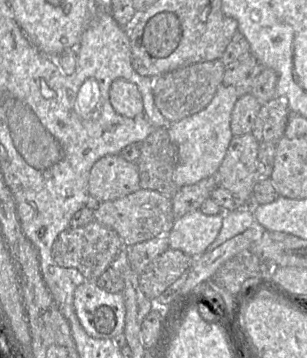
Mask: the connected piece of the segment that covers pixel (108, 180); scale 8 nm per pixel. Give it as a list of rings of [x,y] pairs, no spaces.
[[[119,154],[98,159],[90,170],[89,195],[99,202],[115,200],[139,189],[136,163],[126,161]]]

